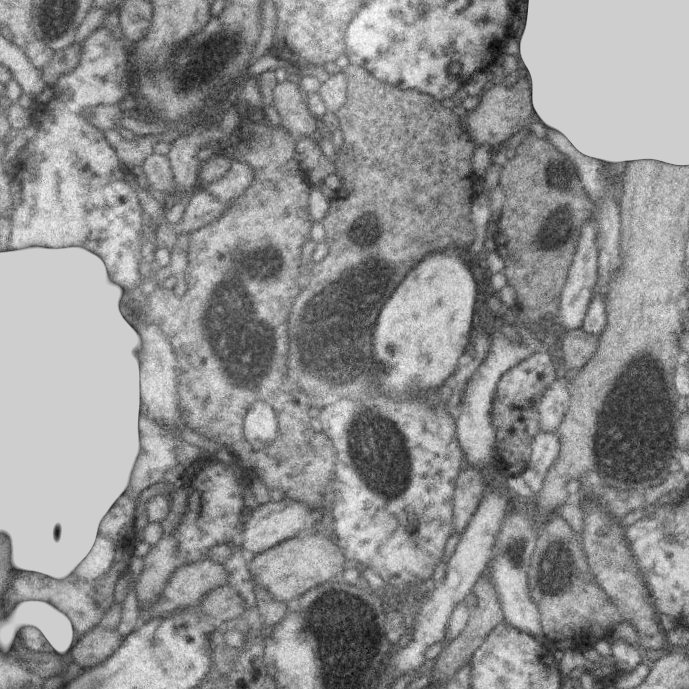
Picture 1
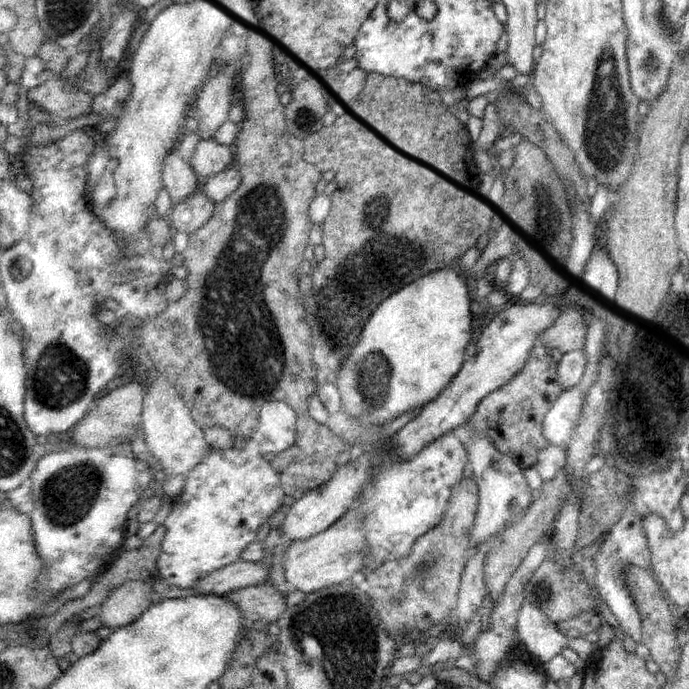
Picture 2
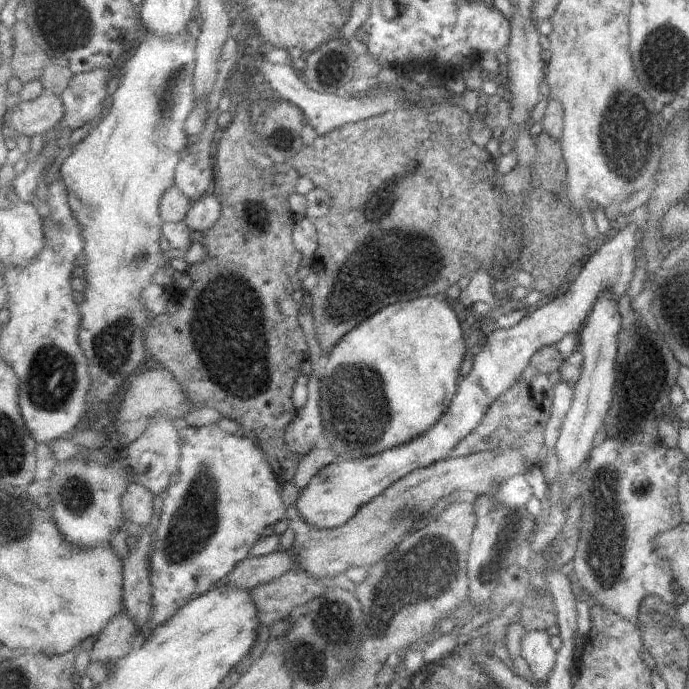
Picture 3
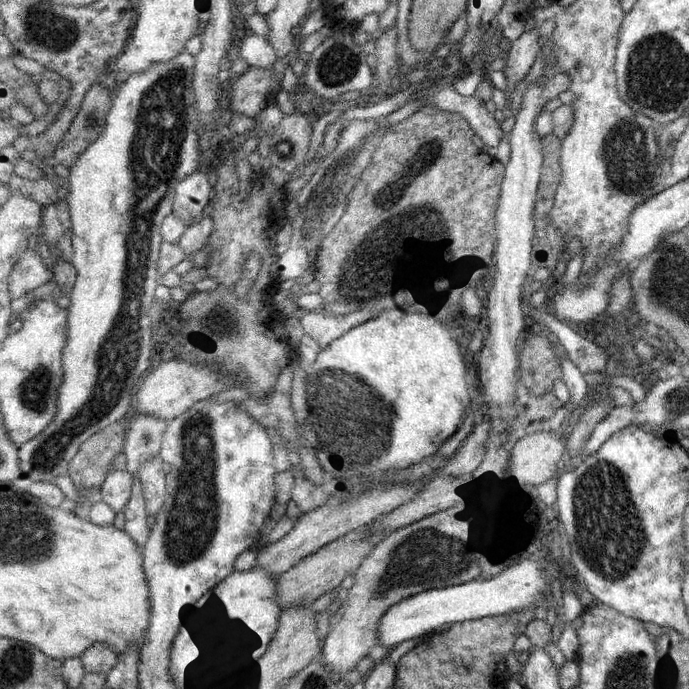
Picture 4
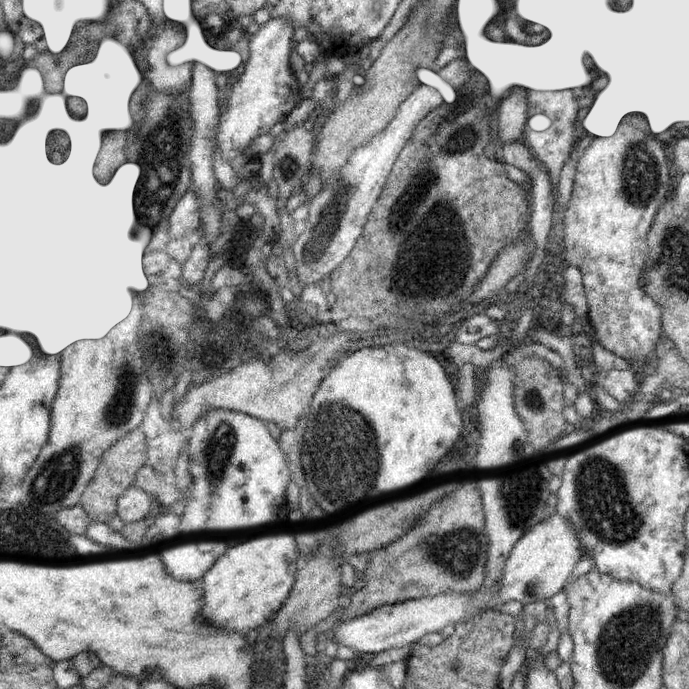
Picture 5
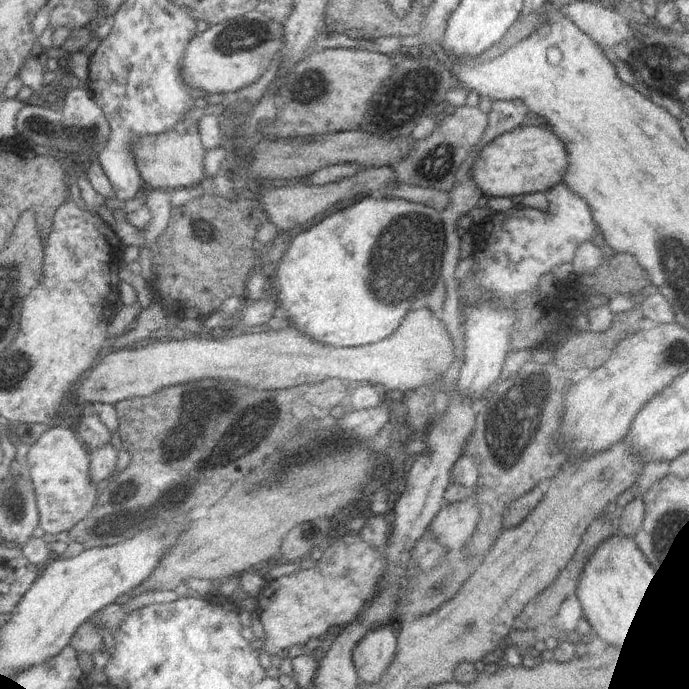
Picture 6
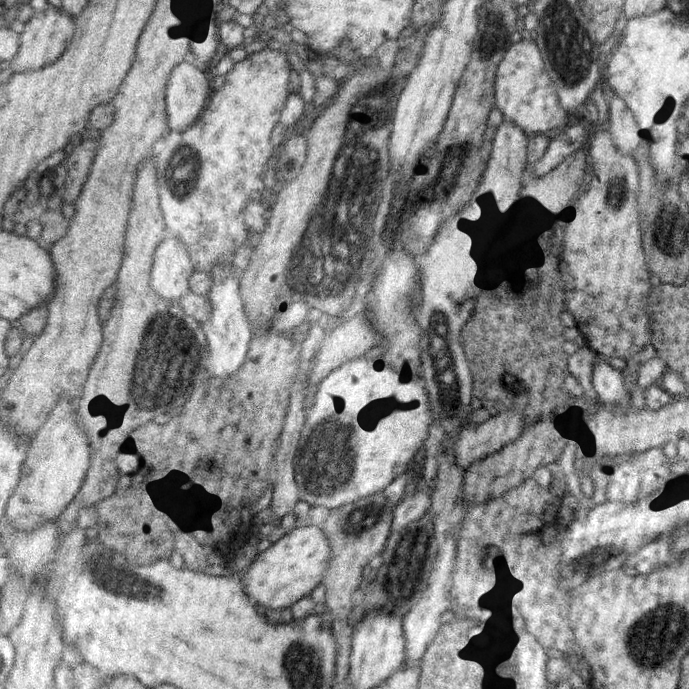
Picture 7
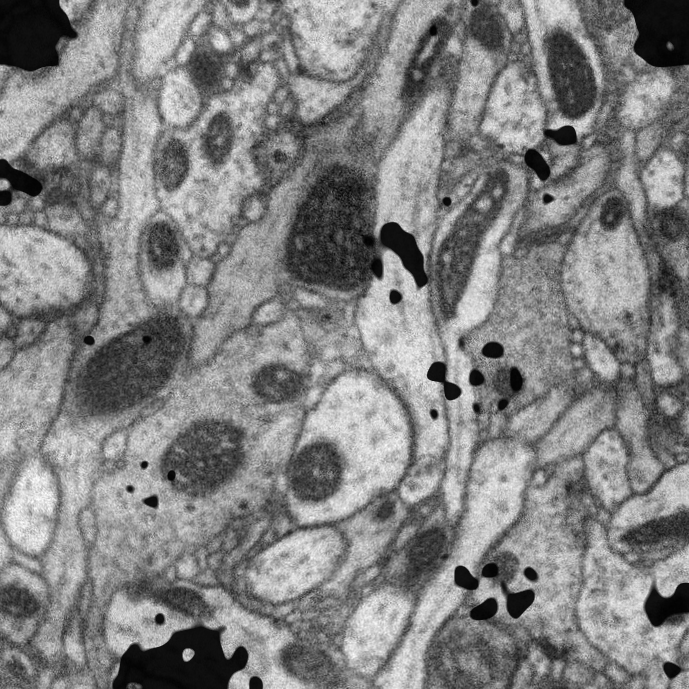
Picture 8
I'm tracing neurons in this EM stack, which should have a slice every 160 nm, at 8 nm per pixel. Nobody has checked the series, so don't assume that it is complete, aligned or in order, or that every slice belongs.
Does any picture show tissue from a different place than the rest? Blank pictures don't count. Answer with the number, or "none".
none

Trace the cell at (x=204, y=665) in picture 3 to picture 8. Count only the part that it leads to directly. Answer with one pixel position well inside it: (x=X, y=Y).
(x=284, y=572)

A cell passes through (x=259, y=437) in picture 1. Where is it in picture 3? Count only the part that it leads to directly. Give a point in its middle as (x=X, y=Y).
(x=227, y=494)

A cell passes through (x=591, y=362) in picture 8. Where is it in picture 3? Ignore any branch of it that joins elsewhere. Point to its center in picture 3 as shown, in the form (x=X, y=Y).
(x=627, y=492)

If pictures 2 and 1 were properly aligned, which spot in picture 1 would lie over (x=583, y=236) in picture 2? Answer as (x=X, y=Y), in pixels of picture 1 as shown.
(x=595, y=226)

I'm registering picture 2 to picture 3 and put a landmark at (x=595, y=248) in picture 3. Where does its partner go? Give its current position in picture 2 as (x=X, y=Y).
(x=584, y=258)

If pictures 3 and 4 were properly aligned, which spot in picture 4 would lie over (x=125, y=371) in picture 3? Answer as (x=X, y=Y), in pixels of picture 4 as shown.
(x=119, y=373)

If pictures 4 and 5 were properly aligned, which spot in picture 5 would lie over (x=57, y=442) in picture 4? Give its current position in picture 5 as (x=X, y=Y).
(x=66, y=457)

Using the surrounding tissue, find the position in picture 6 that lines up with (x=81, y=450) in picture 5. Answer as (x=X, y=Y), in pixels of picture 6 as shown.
(x=620, y=375)

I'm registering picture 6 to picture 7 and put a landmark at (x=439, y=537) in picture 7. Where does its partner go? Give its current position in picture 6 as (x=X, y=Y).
(x=346, y=121)

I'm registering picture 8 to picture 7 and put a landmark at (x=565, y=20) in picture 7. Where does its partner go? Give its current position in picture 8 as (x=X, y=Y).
(x=562, y=45)

